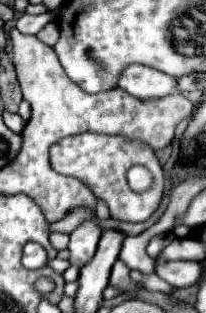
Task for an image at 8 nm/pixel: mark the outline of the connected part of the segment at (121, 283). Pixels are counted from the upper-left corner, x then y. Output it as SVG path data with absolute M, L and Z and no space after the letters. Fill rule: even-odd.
M116 260L116 264L114 264L114 268L112 268L112 276L110 276L110 284L114 284L114 286L118 286L122 292L130 292L136 284L132 284L130 282L130 276L128 276L128 266L126 264L122 264L120 260Z

